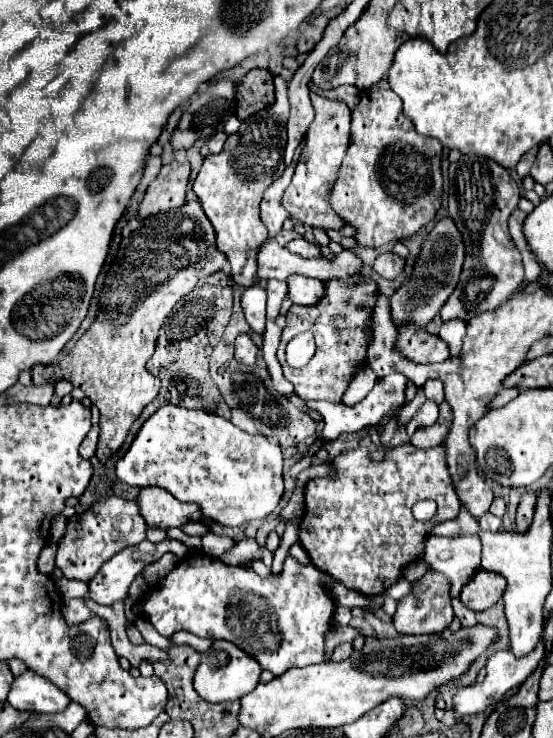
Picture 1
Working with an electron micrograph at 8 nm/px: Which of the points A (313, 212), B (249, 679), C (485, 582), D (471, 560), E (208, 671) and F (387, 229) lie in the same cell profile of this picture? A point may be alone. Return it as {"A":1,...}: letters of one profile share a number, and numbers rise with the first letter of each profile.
{"A":1,"B":2,"C":3,"D":4,"E":2,"F":5}

